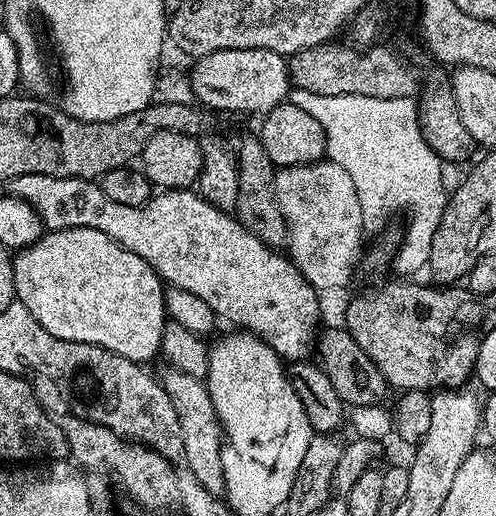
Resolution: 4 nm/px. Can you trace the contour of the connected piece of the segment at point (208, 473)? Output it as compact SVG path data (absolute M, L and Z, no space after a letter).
M174 367L167 371L167 374L162 374L161 384L165 395L169 395L169 403L173 403L173 411L177 411L177 423L181 423L181 443L185 443L185 459L189 463L189 471L197 475L197 483L201 483L205 491L222 494L225 438L223 424L219 422L213 399L207 390L207 382Z

